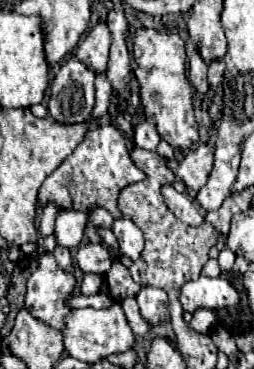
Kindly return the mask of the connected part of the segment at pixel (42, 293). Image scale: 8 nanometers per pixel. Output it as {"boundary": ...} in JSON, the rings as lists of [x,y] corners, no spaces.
{"boundary":[[[53,252],[39,254],[39,268],[27,282],[25,308],[53,328],[63,328],[63,316],[69,312],[65,298],[73,292],[77,280],[71,272],[59,268]]]}

